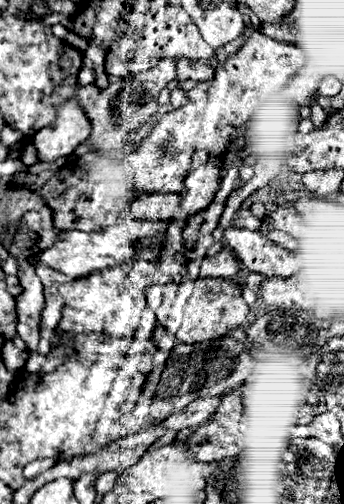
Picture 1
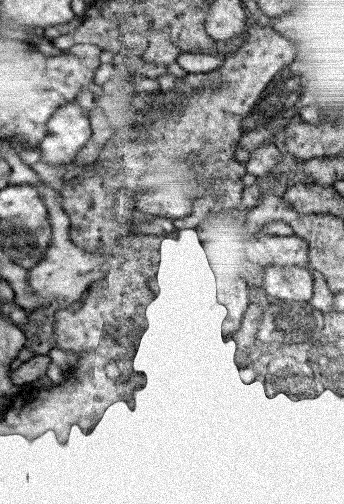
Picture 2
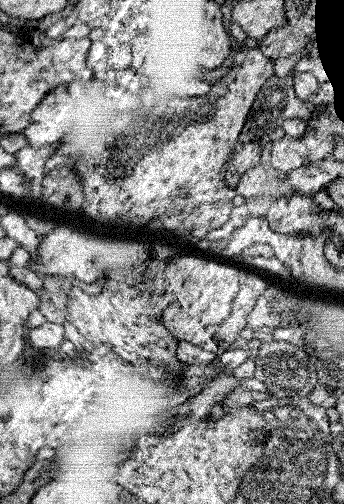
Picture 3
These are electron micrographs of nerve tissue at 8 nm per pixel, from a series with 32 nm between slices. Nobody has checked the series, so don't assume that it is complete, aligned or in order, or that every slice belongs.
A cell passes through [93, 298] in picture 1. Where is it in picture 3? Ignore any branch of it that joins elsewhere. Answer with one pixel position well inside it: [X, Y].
[129, 325]

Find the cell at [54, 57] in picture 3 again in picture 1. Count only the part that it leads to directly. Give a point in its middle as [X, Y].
[26, 70]

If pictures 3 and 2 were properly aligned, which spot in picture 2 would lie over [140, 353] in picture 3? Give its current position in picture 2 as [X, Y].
[127, 329]

